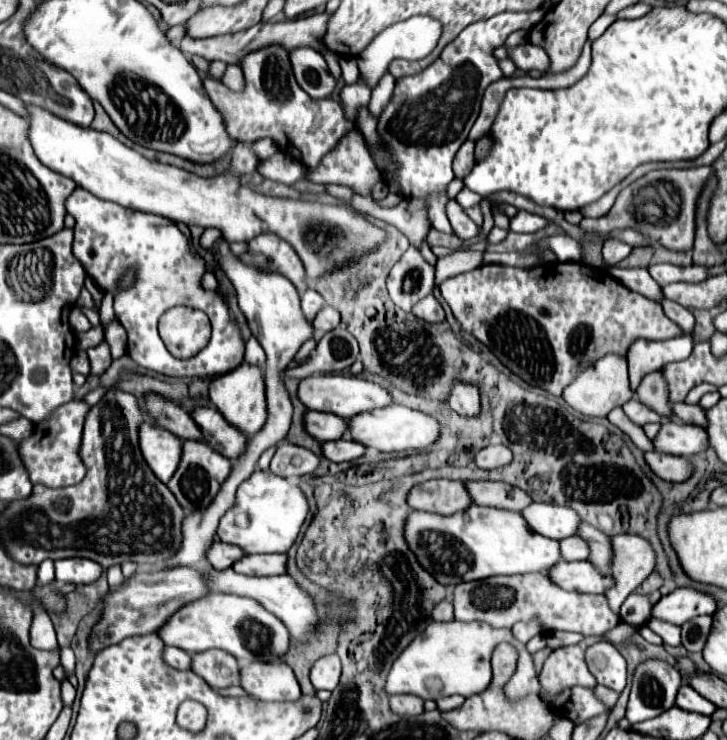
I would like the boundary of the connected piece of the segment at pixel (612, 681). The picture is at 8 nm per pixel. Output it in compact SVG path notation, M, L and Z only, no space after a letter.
M602 642L602 644L588 648L586 664L598 684L616 690L618 694L624 690L624 686L626 686L626 660L620 656L620 652L612 644Z

